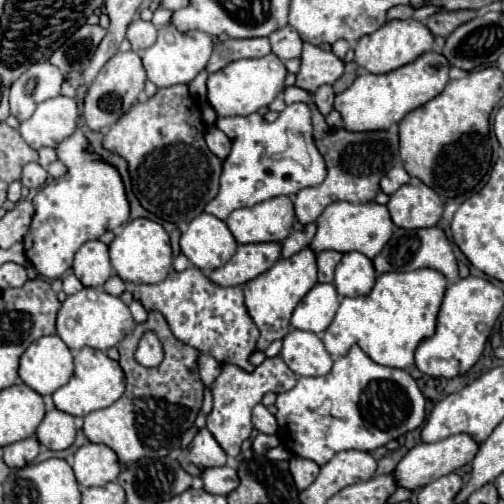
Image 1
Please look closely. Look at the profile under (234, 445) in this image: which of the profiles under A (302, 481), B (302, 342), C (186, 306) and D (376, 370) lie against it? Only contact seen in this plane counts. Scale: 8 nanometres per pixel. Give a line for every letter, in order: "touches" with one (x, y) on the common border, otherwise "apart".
A: apart
B: touches (288, 366)
C: touches (239, 366)
D: touches (290, 388)

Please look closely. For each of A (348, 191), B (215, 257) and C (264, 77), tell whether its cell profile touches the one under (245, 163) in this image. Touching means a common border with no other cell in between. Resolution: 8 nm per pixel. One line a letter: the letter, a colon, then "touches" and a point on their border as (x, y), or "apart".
A: touches (325, 168)
B: touches (214, 215)
C: touches (237, 115)

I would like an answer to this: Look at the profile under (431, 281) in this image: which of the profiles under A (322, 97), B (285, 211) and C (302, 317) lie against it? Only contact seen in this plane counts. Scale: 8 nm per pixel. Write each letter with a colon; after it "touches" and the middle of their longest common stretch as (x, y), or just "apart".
A: apart
B: apart
C: touches (333, 317)

